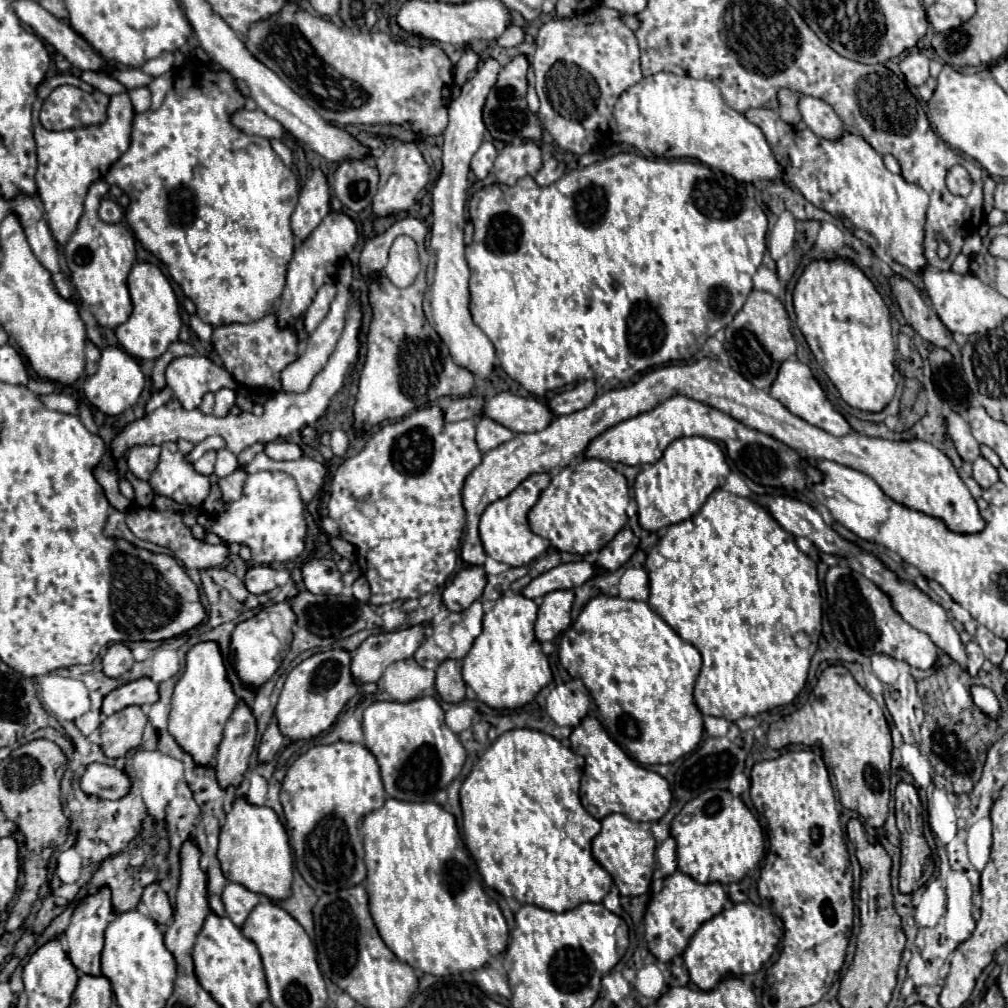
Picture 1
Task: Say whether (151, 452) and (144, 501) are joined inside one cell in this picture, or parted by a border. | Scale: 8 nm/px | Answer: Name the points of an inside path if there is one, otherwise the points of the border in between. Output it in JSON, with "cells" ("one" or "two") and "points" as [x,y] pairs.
{"cells":"two","points":[[126,469],[131,470],[135,474],[135,477],[138,477],[142,480],[148,480]]}

